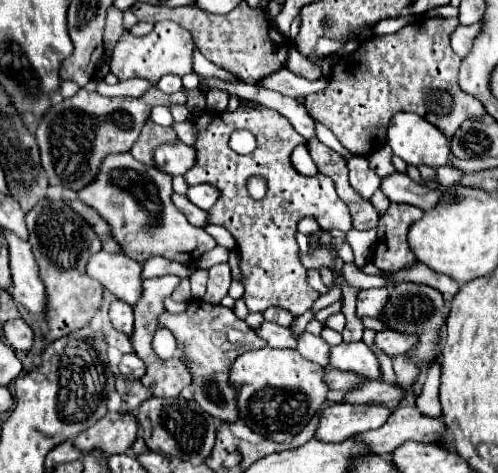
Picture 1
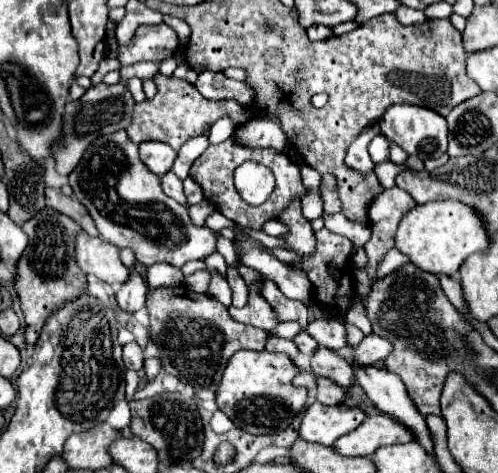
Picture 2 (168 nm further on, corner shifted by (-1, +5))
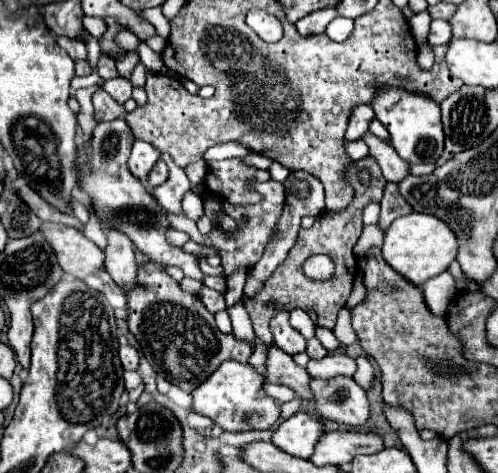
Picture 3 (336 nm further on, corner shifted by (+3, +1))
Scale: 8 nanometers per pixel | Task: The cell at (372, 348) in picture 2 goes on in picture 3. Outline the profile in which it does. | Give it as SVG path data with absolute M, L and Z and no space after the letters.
M328 354L322 360L310 360L306 364L306 370L312 378L334 378L334 376L354 376L356 372L356 360L344 356L344 354Z

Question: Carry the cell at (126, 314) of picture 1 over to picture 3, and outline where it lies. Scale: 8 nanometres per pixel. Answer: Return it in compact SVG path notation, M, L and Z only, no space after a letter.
M104 230L104 234L108 238L108 246L104 248L104 270L112 274L118 286L128 290L136 284L136 270L138 270L132 240L120 234L120 230Z

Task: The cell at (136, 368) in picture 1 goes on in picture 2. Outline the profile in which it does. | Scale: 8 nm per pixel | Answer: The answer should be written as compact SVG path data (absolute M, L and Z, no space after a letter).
M136 342L124 346L124 366L130 370L142 370L144 356L142 356L142 348Z

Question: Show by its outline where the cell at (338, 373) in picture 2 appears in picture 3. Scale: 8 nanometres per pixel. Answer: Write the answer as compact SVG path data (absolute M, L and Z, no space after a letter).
M312 378L310 390L314 394L314 410L320 420L346 424L352 426L352 430L360 430L368 422L370 402L364 388L358 386L354 378Z

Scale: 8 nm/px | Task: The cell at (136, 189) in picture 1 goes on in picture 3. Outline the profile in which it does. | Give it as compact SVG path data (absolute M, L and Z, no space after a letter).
M118 118L116 122L108 124L98 124L92 138L92 164L88 164L90 174L80 174L80 188L88 192L90 202L102 224L122 230L134 242L134 246L146 256L150 256L154 262L164 266L180 266L188 278L202 282L204 274L200 272L196 258L192 254L186 254L182 248L174 248L168 244L166 228L170 224L164 216L162 206L152 198L152 194L142 186L142 182L128 172L126 160L130 156L134 140L136 138L124 118Z

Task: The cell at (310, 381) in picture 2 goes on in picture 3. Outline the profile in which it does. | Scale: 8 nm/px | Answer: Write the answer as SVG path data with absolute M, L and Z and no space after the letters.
M264 384L264 394L274 398L278 404L296 398L294 390L288 390L288 386L278 386L278 384Z

